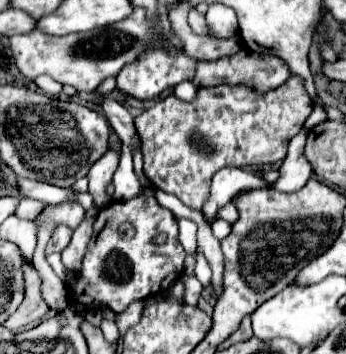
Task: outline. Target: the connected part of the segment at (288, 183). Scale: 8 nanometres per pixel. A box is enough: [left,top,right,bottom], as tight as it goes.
[273,130,311,192]

